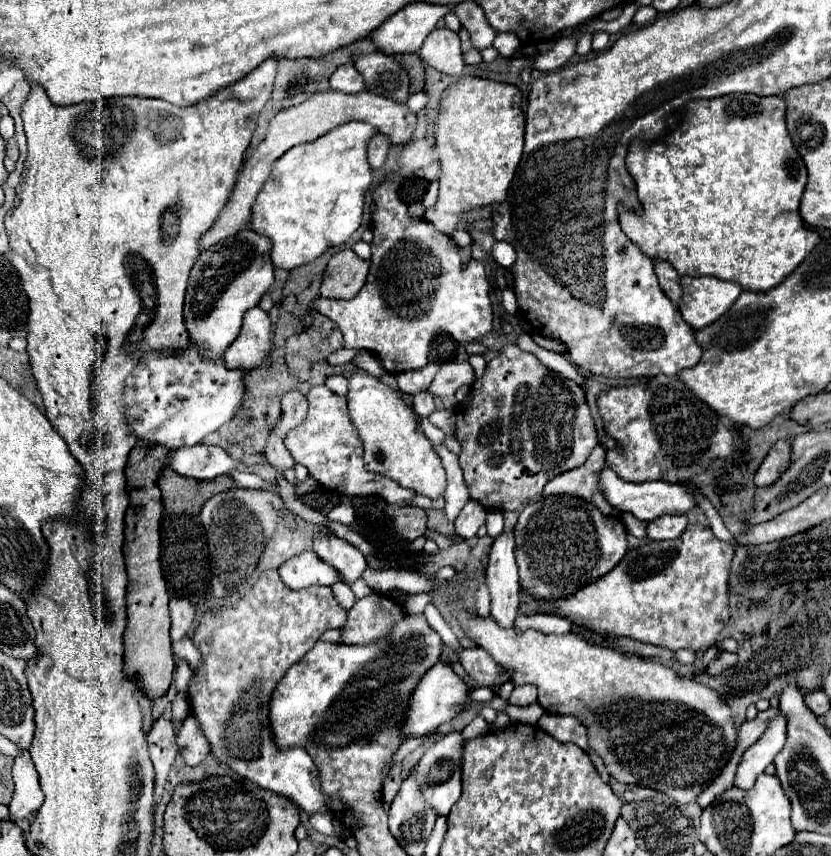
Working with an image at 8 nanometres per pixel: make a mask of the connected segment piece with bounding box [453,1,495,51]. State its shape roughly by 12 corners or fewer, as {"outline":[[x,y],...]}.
{"outline":[[473,1],[455,5],[475,49],[493,45],[495,29]]}

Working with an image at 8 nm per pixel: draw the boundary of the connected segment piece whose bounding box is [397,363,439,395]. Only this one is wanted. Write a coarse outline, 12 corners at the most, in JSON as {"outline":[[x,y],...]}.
{"outline":[[437,363],[399,373],[401,391],[415,395],[431,385]]}

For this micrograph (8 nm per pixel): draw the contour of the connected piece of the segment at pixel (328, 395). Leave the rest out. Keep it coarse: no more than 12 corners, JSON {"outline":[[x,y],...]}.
{"outline":[[309,391],[285,437],[295,463],[335,495],[415,495],[365,469],[347,397]]}

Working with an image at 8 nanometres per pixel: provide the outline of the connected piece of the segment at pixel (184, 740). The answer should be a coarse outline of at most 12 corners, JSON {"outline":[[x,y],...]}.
{"outline":[[195,715],[183,721],[177,745],[187,765],[209,755]]}

